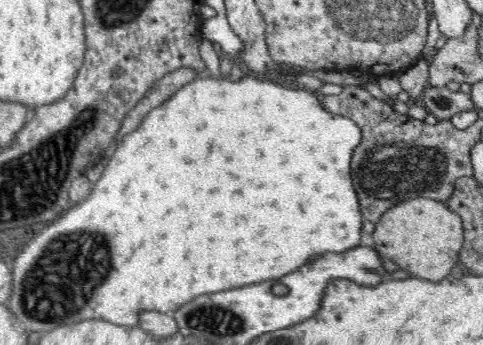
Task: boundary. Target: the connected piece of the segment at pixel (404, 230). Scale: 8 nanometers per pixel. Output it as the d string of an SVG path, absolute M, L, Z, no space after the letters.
M416 197L392 207L382 215L374 229L374 241L376 251L390 263L402 267L406 275L416 273L422 279L440 281L448 279L462 263L462 251L466 243L464 233L464 221L446 203L428 197Z

